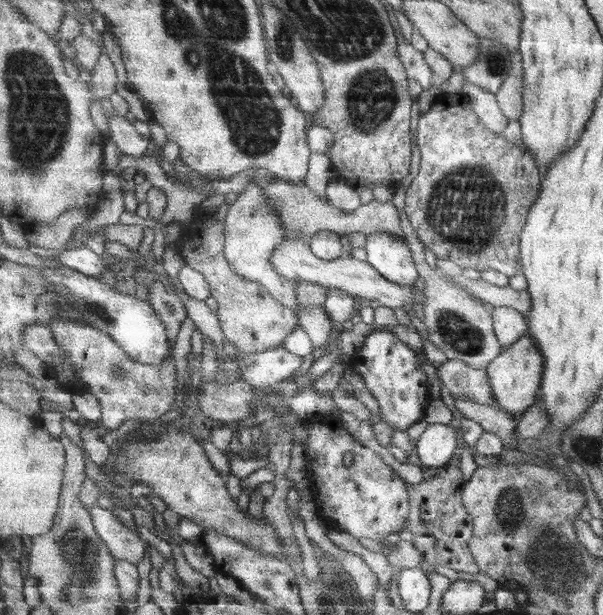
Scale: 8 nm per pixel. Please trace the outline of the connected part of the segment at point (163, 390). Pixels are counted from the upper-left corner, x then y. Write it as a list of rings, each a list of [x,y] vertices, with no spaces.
[[[55,318],[50,328],[63,351],[68,351],[77,371],[82,373],[89,391],[100,399],[103,410],[101,429],[117,429],[127,419],[139,419],[141,424],[157,422],[161,415],[171,411],[179,383],[171,349],[163,364],[143,364],[127,355],[112,335],[88,323]]]

